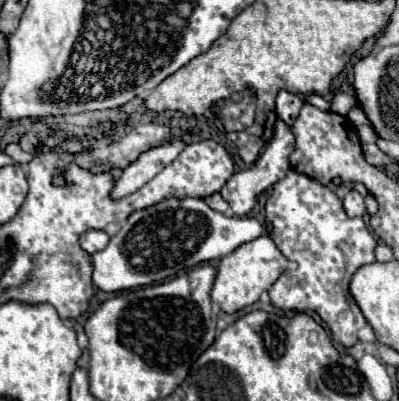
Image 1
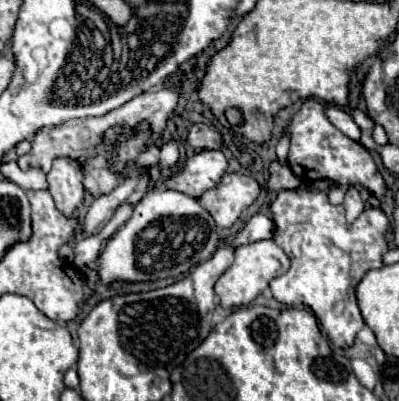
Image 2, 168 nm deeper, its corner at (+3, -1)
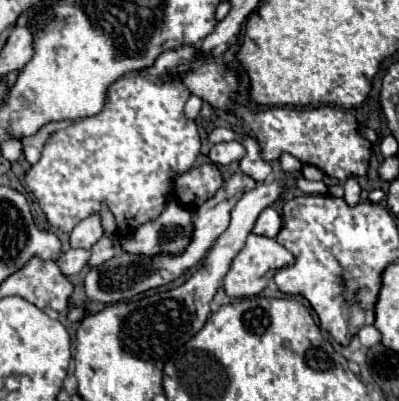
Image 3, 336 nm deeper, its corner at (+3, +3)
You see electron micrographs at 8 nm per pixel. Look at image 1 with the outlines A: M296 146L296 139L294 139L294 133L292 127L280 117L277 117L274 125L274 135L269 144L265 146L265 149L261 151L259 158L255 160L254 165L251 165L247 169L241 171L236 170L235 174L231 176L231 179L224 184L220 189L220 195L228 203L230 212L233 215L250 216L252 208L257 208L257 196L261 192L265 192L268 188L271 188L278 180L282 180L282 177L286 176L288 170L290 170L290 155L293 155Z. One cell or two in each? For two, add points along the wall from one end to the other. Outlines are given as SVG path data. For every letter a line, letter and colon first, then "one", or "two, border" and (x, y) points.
A: one

